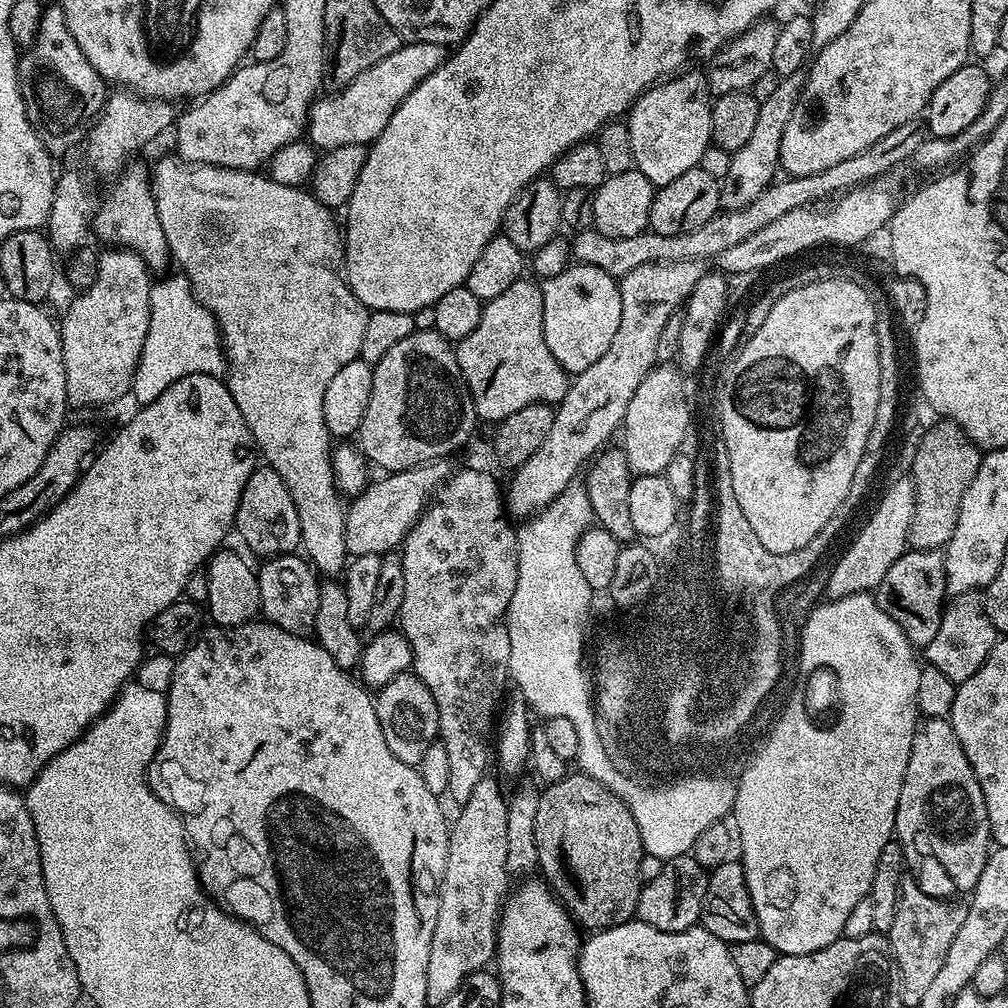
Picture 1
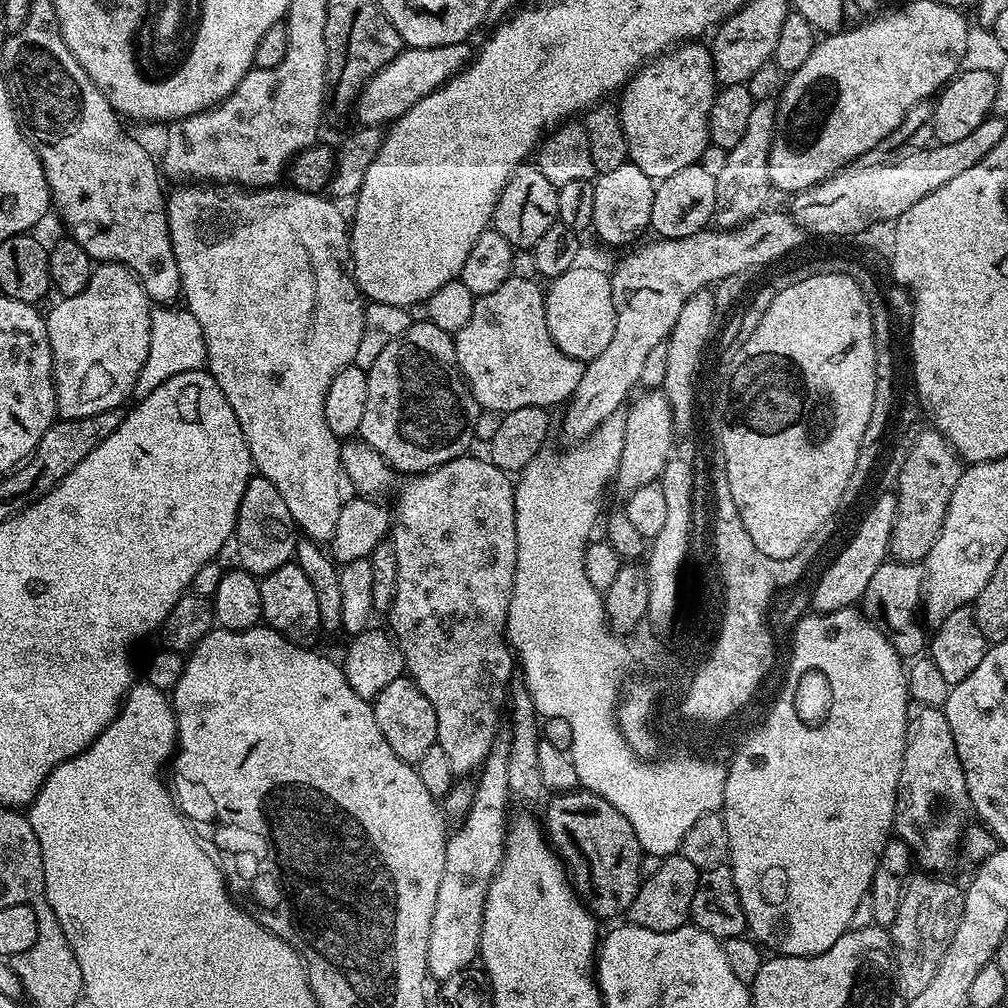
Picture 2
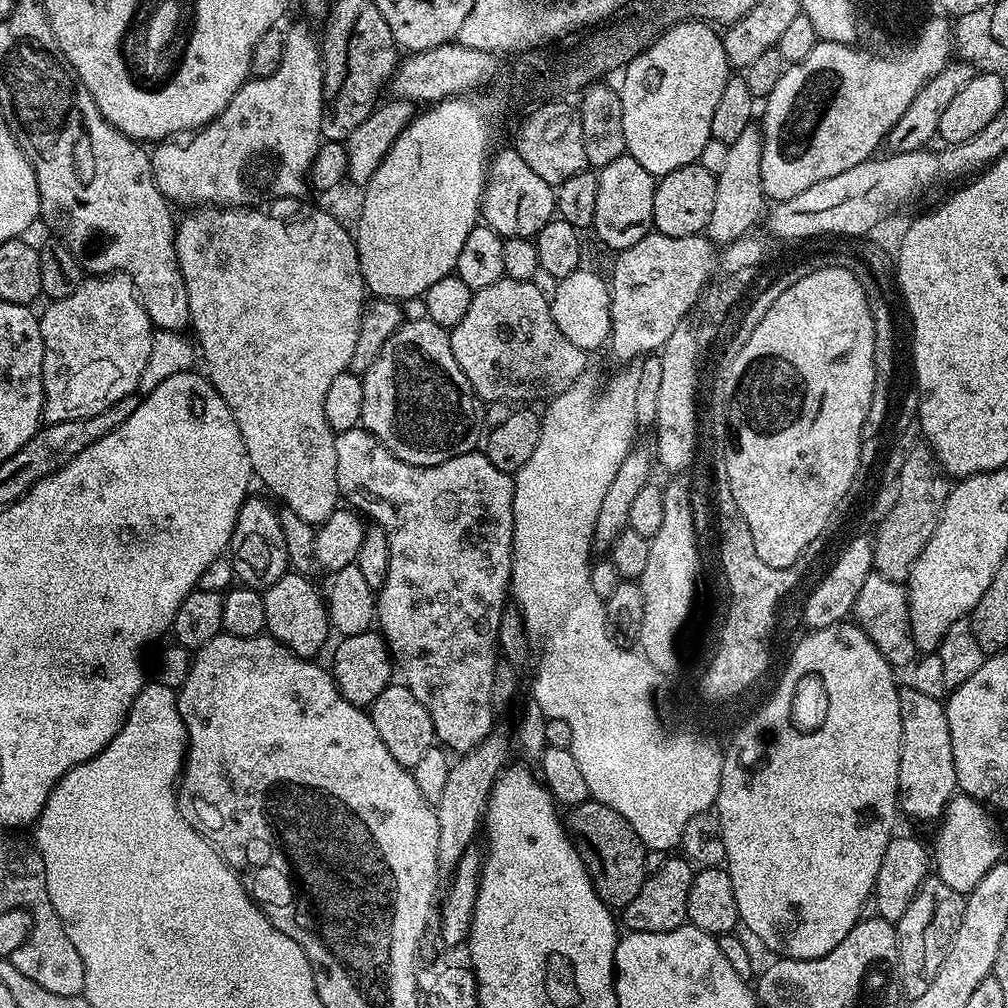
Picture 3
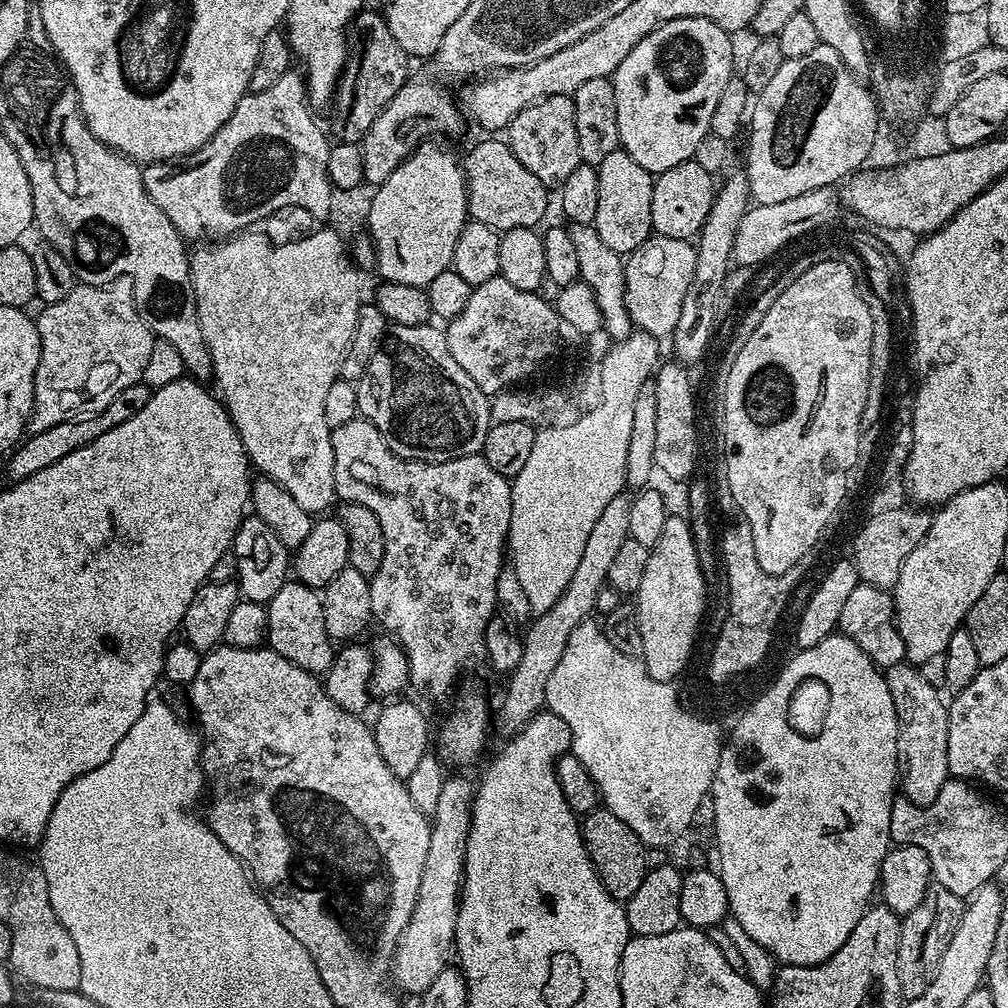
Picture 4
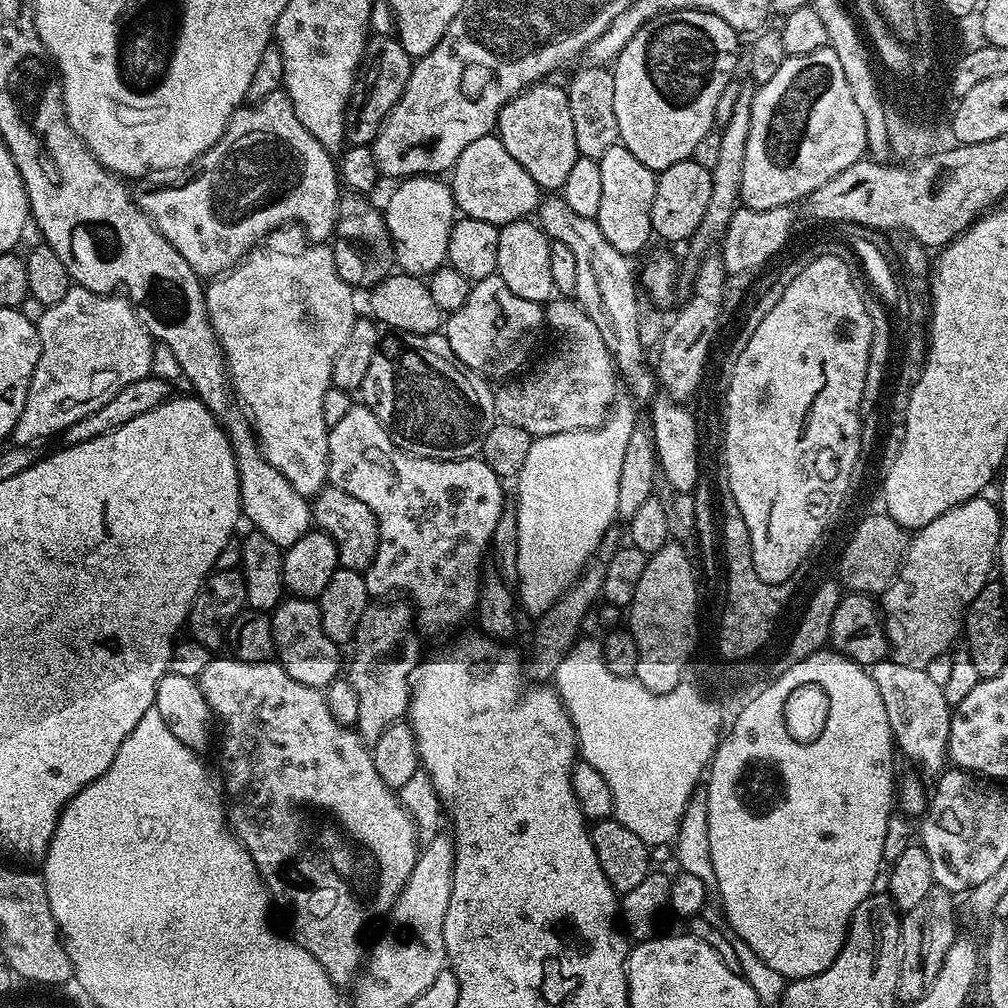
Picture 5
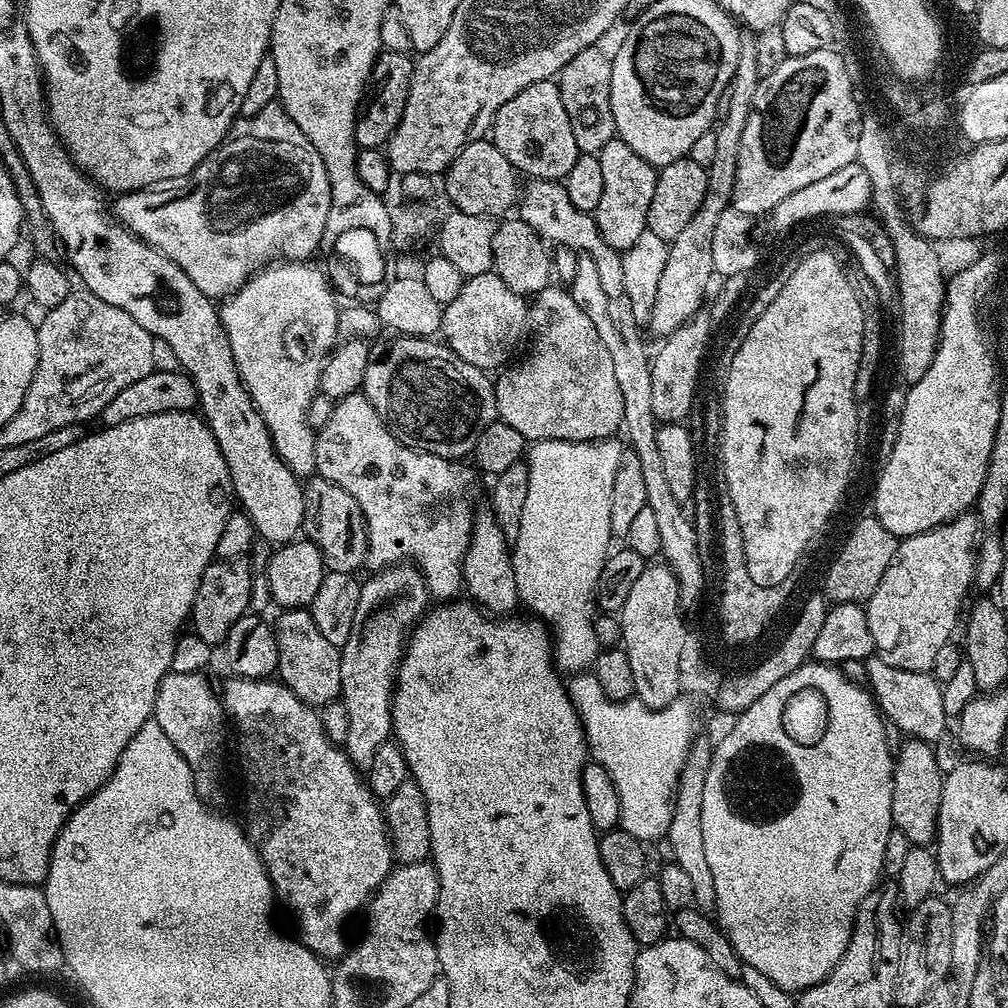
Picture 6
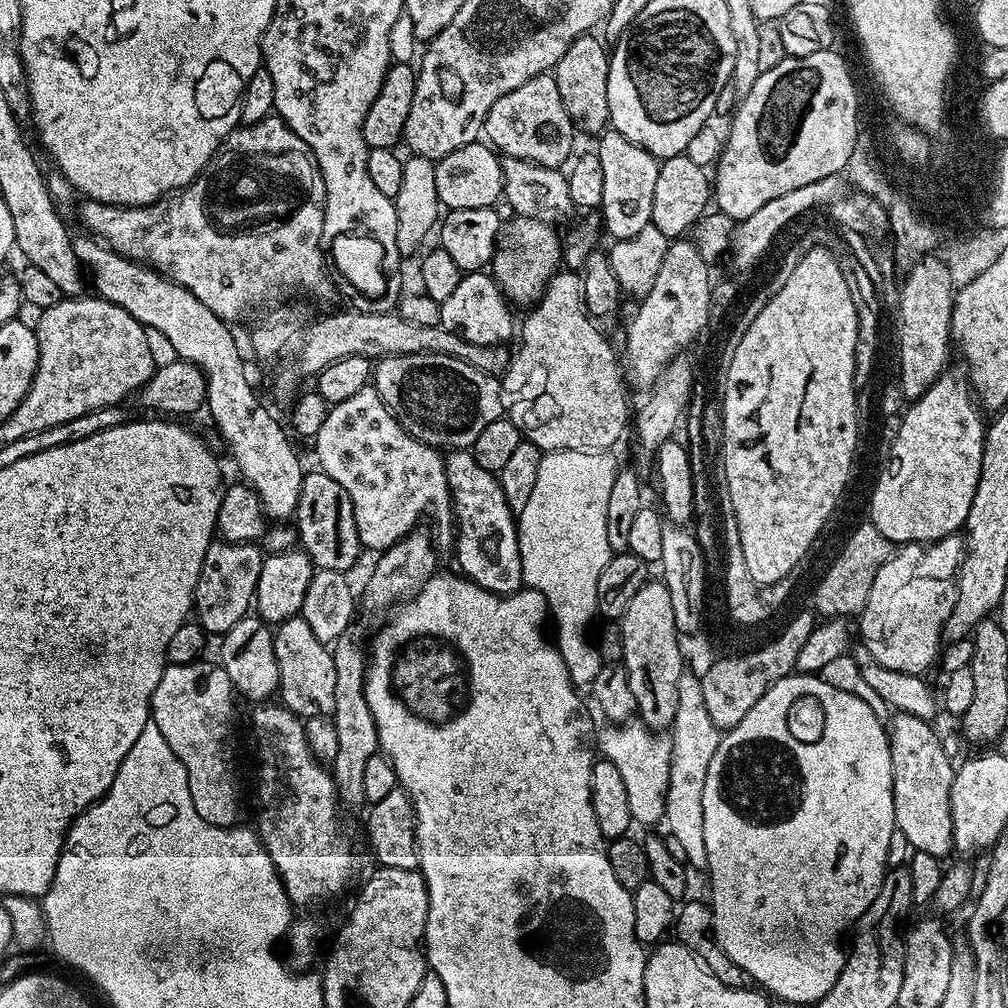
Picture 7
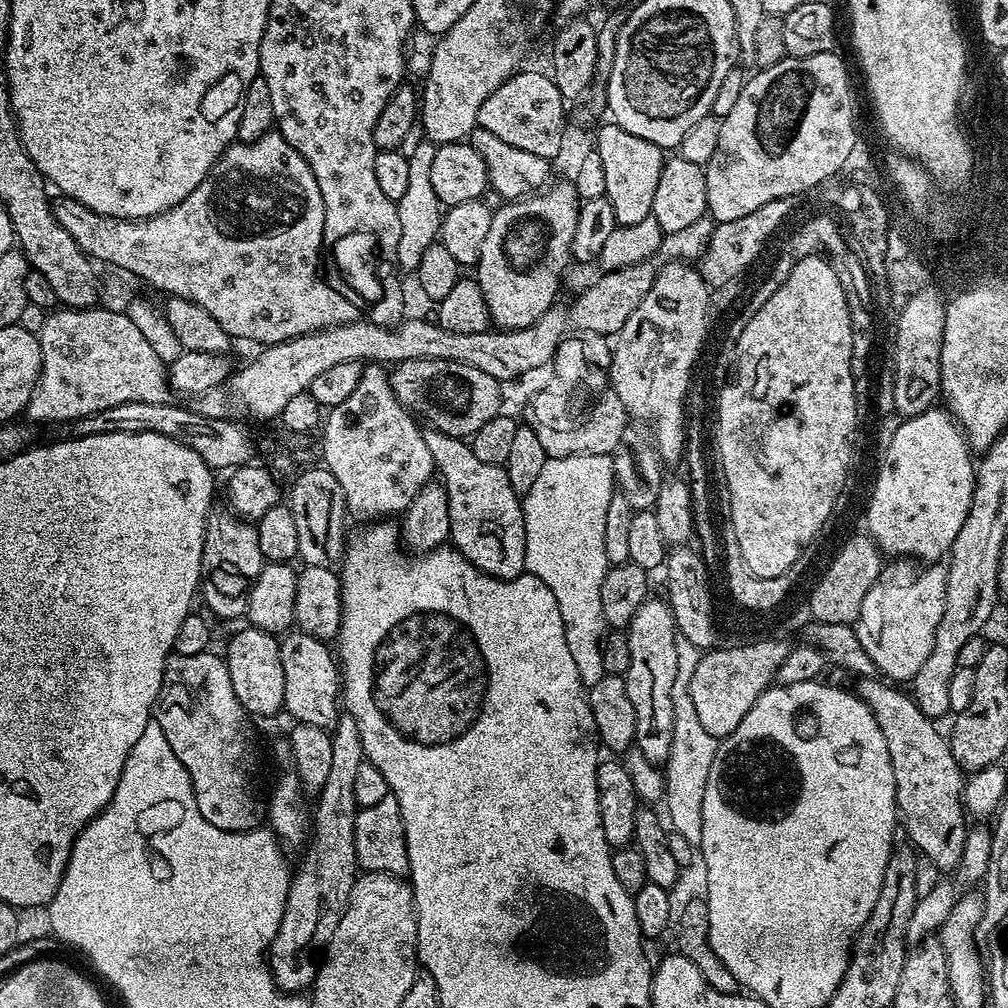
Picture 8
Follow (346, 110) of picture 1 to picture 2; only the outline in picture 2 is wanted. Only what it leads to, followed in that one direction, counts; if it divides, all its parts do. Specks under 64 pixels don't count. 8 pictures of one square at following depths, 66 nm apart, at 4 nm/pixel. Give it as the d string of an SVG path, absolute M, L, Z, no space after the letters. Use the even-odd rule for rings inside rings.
M467 43L429 48L405 47L388 65L378 70L370 82L366 82L356 99L354 116L356 112L359 123L364 126L384 126L396 121L402 114L406 114L406 110L410 110L410 106L414 106L426 94L438 90L469 63L468 47Z

